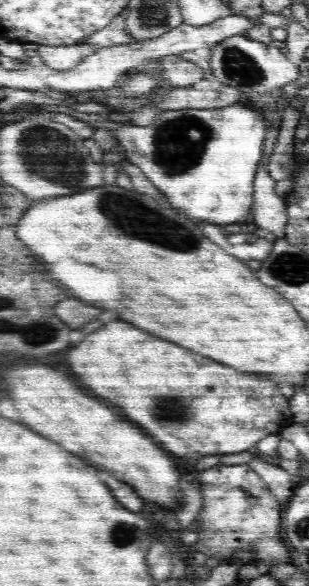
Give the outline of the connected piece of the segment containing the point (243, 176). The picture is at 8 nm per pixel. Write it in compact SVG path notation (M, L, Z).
M237 104L223 108L165 110L153 124L142 126L117 126L109 124L109 132L126 150L126 158L139 166L143 174L167 197L167 207L199 223L222 227L238 224L249 218L254 203L254 180L263 156L265 126L261 119Z

